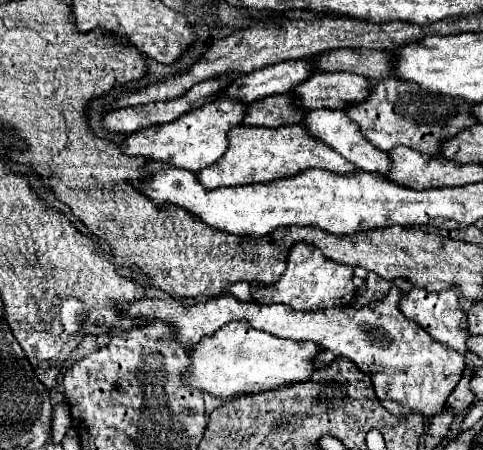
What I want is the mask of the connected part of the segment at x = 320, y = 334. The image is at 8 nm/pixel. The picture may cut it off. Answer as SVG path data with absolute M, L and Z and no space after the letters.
M392 287L384 299L372 301L360 309L337 306L303 312L284 305L240 303L234 295L220 295L190 309L182 307L180 301L160 301L146 297L128 305L120 305L120 309L142 321L160 319L172 323L176 327L176 339L184 347L194 347L204 335L216 333L230 321L246 321L254 329L290 341L312 341L334 355L352 359L372 379L380 403L384 403L392 415L408 415L412 409L416 409L430 417L444 409L448 395L458 385L466 367L464 355L456 355L456 351L440 345L426 329L408 319L398 307L400 299L402 291Z

